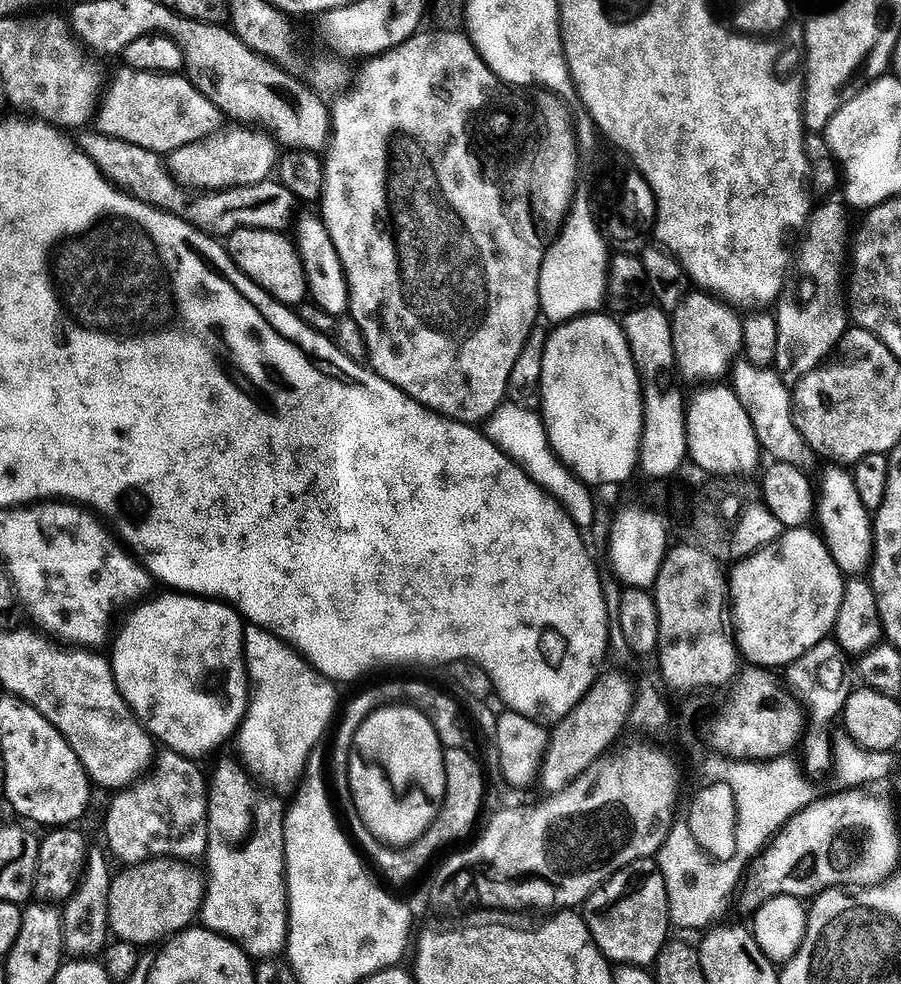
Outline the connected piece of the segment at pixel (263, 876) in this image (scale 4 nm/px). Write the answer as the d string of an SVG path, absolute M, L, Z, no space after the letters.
M220 764L210 776L206 845L210 883L204 895L202 924L209 932L233 940L253 961L268 962L288 946L285 813L276 798L259 792L249 773L236 764Z

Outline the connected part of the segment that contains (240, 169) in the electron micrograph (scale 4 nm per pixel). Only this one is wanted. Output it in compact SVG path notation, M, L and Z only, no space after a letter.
M256 130L232 132L228 140L224 134L207 142L187 144L167 153L166 171L185 190L196 194L224 192L228 188L241 188L250 183L250 178L268 178L278 164L278 148L267 135Z

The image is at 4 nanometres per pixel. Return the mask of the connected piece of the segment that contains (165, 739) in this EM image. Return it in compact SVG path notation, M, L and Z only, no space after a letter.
M157 595L149 599L127 617L129 620L125 622L120 637L119 632L115 637L116 645L115 640L111 645L112 673L133 716L147 728L153 740L180 756L201 758L222 747L231 736L233 739L248 715L250 681L248 662L244 659L246 624L231 604L202 596L164 595L168 596Z

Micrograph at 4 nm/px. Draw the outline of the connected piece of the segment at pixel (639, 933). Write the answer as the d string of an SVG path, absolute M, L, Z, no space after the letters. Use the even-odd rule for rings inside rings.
M630 872L628 876L614 874L604 884L600 885L594 894L590 894L588 901L582 906L582 915L590 934L596 945L600 947L604 955L613 965L636 964L639 968L648 968L655 965L660 951L663 950L665 942L656 940L656 930L644 930L646 924L646 912L630 912L630 900L636 900L636 896L626 898L626 890L638 892L638 886L646 882L648 878L656 878L660 872ZM634 882L634 886L632 886ZM644 920L644 922L640 922Z

